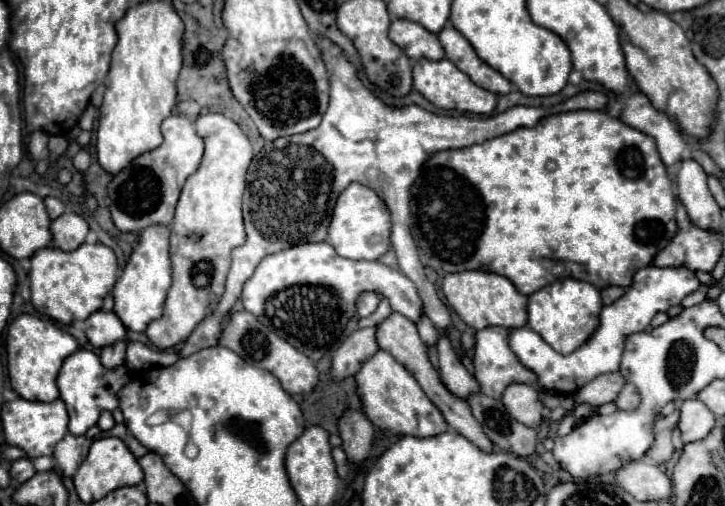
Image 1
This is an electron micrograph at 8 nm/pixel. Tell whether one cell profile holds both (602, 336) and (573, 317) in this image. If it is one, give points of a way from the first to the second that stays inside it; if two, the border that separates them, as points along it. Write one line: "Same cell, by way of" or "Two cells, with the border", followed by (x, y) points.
Two cells, with the border (538, 334), (556, 352), (563, 355), (571, 354), (576, 348), (584, 344), (598, 327), (598, 316), (603, 305)

